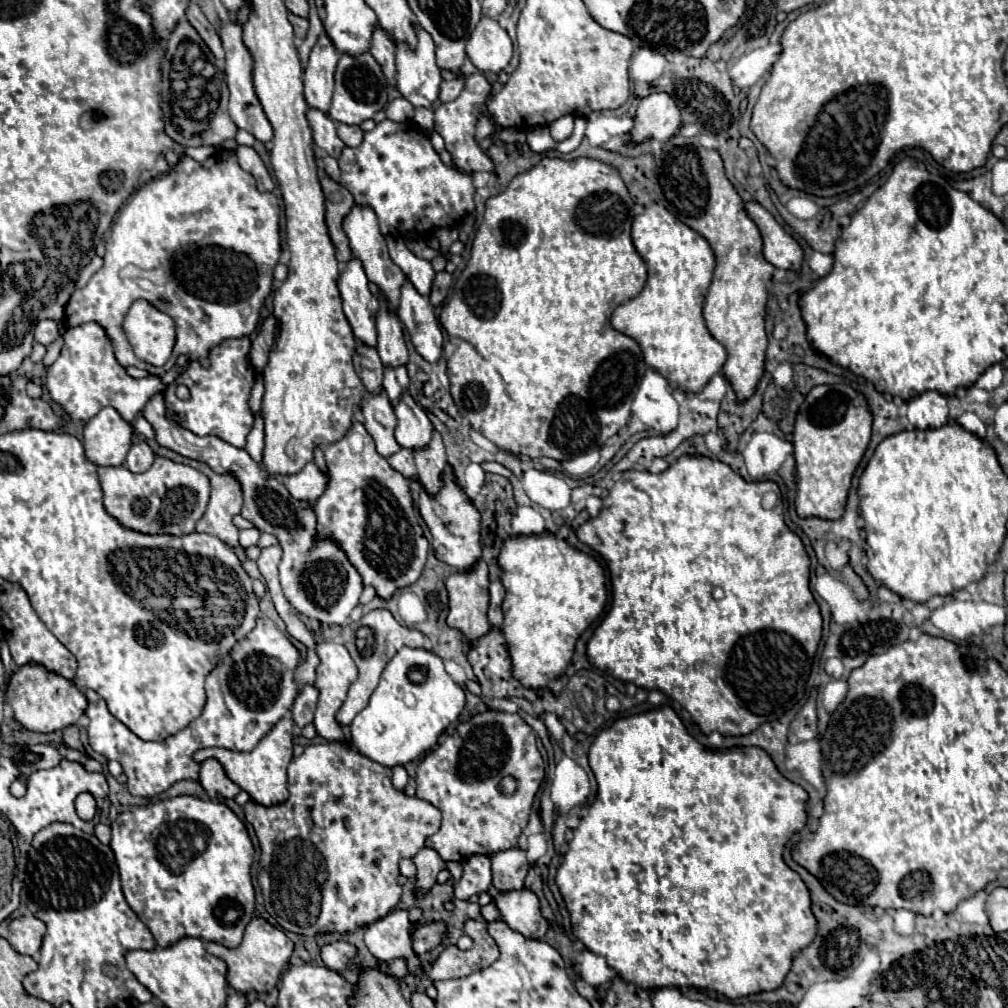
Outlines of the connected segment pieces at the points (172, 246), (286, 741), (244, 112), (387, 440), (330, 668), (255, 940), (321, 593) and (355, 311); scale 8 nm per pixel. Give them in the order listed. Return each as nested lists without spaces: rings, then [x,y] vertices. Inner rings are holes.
[[[223,151],[211,155],[207,161],[197,163],[191,157],[183,155],[179,163],[165,175],[151,179],[147,185],[137,189],[127,205],[121,209],[111,235],[107,239],[107,253],[103,257],[103,267],[87,281],[85,287],[75,289],[71,295],[65,315],[67,325],[81,325],[87,321],[101,323],[105,327],[109,339],[113,341],[117,361],[123,367],[139,367],[149,371],[151,375],[161,377],[171,369],[179,355],[189,355],[191,359],[199,359],[209,367],[207,353],[211,347],[225,339],[251,335],[259,321],[259,311],[265,297],[273,289],[273,267],[277,265],[281,255],[279,243],[279,203],[273,193],[259,193],[253,175],[243,171],[237,163],[233,151]],[[169,263],[171,279],[165,285],[155,285],[149,279],[127,279],[121,277],[121,269],[127,265],[135,265],[139,269],[151,271]],[[135,299],[147,299],[159,311],[171,315],[177,325],[177,343],[169,360],[163,367],[149,365],[135,357],[125,333],[121,331],[121,323],[125,311],[131,307]]]
[[[283,717],[259,743],[253,751],[241,753],[241,751],[229,751],[229,749],[199,749],[197,753],[193,753],[193,759],[197,763],[209,759],[209,757],[217,757],[221,761],[221,765],[225,767],[229,779],[233,783],[237,783],[243,791],[247,791],[251,795],[253,801],[261,803],[261,805],[277,805],[283,803],[289,793],[287,793],[287,765],[293,757],[293,719],[291,717]]]
[[[243,7],[237,11],[237,21],[221,21],[221,41],[223,41],[223,49],[225,49],[225,75],[227,75],[227,87],[231,91],[231,99],[229,99],[229,115],[235,121],[235,125],[239,129],[249,131],[251,135],[255,135],[255,139],[259,141],[271,141],[273,139],[273,127],[267,119],[267,115],[263,113],[263,107],[255,95],[255,87],[253,87],[253,55],[251,51],[245,47],[243,43],[243,23],[247,21],[249,15],[249,7]]]
[[[385,391],[367,395],[367,401],[363,405],[363,417],[365,417],[365,429],[373,437],[377,451],[383,457],[391,457],[399,447],[399,443],[395,441],[395,435],[393,435],[397,417],[393,415],[393,405]]]
[[[319,641],[315,653],[319,655],[319,665],[315,669],[317,679],[315,679],[315,689],[319,689],[319,703],[317,703],[317,711],[315,711],[315,729],[321,737],[329,739],[329,741],[343,741],[343,731],[341,725],[337,723],[335,715],[341,707],[341,703],[345,701],[349,683],[353,683],[353,679],[357,679],[357,667],[351,659],[351,655],[347,653],[345,645],[333,643],[333,641]]]
[[[255,917],[249,921],[247,929],[245,929],[245,937],[241,941],[239,947],[229,949],[225,945],[219,943],[207,943],[207,951],[219,959],[223,959],[227,963],[227,983],[239,991],[239,993],[247,993],[247,991],[271,991],[283,971],[283,965],[289,961],[291,953],[293,953],[293,941],[277,927],[273,927],[271,923],[267,923],[263,917]]]
[[[163,391],[155,393],[147,401],[143,409],[143,417],[153,425],[155,441],[161,447],[177,451],[189,459],[203,461],[215,473],[233,471],[233,475],[237,475],[243,487],[243,499],[245,499],[241,515],[247,521],[251,521],[257,529],[275,535],[283,549],[283,557],[279,563],[279,583],[285,599],[293,605],[297,613],[305,617],[311,617],[329,625],[333,623],[345,625],[349,619],[349,613],[359,603],[363,581],[359,571],[351,565],[351,561],[347,559],[345,551],[339,547],[337,541],[317,537],[317,517],[313,507],[309,507],[303,501],[297,501],[297,513],[295,513],[295,499],[289,495],[285,485],[279,479],[269,477],[263,471],[263,467],[249,457],[245,449],[237,449],[219,437],[199,437],[183,429],[175,421],[167,419]]]
[[[351,259],[345,263],[345,269],[339,275],[339,293],[343,299],[343,311],[351,323],[355,337],[363,343],[375,347],[377,331],[375,331],[375,315],[379,309],[377,297],[369,291],[369,281],[365,269],[359,259]]]

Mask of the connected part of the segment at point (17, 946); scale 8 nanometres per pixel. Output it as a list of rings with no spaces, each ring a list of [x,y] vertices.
[[[17,917],[9,923],[9,943],[21,955],[35,955],[45,937],[45,923],[37,917]]]

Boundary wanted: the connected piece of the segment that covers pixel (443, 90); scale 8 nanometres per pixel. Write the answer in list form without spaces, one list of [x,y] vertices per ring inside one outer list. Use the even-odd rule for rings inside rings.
[[[459,77],[459,79],[453,79],[453,81],[443,81],[441,87],[439,87],[439,101],[449,103],[449,101],[457,99],[463,83],[465,83],[465,77]]]

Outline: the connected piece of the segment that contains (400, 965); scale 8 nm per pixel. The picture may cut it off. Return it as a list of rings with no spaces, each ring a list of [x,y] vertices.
[[[393,959],[393,961],[385,963],[383,969],[393,977],[403,977],[405,975],[405,959]]]

